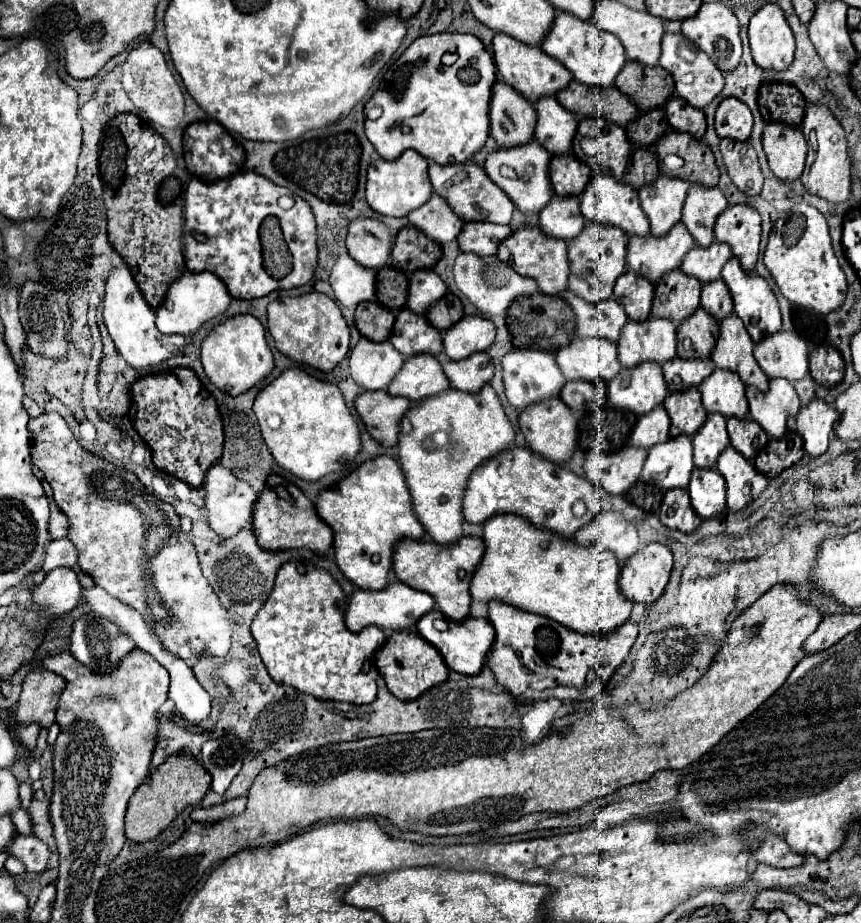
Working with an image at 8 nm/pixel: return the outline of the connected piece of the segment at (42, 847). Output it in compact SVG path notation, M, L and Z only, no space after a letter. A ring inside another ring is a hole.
M15 836L5 852L23 862L27 872L41 872L47 868L47 860L51 856L47 844L37 840L35 836Z

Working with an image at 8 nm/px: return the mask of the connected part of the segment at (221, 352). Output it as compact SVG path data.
M251 314L227 318L223 324L215 326L211 330L211 334L203 340L201 364L203 364L207 378L221 392L225 392L229 396L239 396L239 394L251 390L273 370L273 354L265 340L265 328Z

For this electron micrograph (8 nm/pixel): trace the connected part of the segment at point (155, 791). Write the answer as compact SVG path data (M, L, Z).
M171 756L161 766L153 768L145 784L131 796L125 816L125 838L131 842L149 842L157 838L187 806L195 806L203 800L209 784L209 774L191 756Z

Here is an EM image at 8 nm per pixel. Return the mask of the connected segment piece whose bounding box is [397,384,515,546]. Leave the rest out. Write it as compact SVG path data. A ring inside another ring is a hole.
M487 384L477 394L457 392L455 388L445 390L439 396L431 396L421 400L409 408L405 414L407 428L399 432L399 464L405 474L409 494L413 500L413 510L423 524L429 538L441 546L453 546L461 540L461 524L463 524L463 508L461 500L467 488L467 480L477 466L497 456L497 452L505 452L513 444L515 430L509 424L501 402L495 390ZM445 432L451 442L463 444L465 456L455 462L449 456L447 446L435 444L435 434Z

